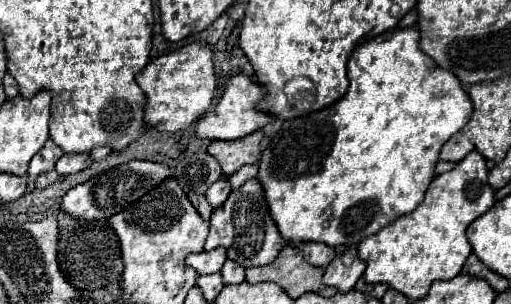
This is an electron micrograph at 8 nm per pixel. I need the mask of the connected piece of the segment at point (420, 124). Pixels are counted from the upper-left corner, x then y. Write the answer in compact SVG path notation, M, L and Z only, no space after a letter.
M397 27L397 29L385 31L379 37L369 39L369 41L361 43L359 47L355 47L355 51L351 53L351 59L347 63L347 77L349 77L351 85L349 85L343 99L339 99L335 105L325 107L317 113L285 121L281 125L283 129L277 131L277 135L271 139L269 147L261 155L257 177L265 187L269 211L271 211L273 221L279 227L279 233L285 239L289 239L291 243L321 241L321 243L327 243L331 247L335 247L335 245L359 245L365 237L375 235L381 227L389 225L397 217L411 213L423 201L425 191L427 191L429 183L435 177L435 165L439 161L441 147L445 145L447 139L451 139L451 135L455 135L467 123L467 119L471 119L473 107L471 107L471 99L469 99L467 91L459 83L459 79L455 79L455 75L451 75L451 71L443 71L429 55L425 55L421 51L421 47L419 47L419 29L417 27L405 27L405 29Z

